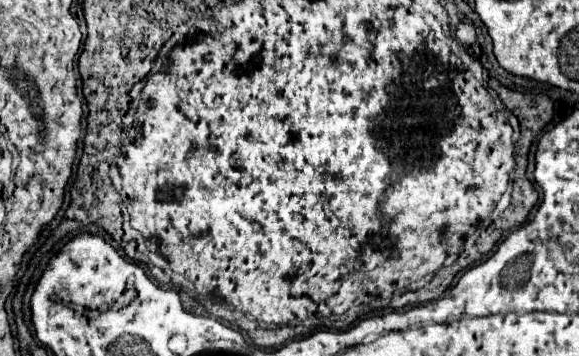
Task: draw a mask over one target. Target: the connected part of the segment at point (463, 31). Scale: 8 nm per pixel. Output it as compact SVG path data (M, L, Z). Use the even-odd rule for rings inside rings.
M461 19L455 29L453 29L453 35L461 41L461 43L473 43L477 37L475 37L475 27L469 19Z

